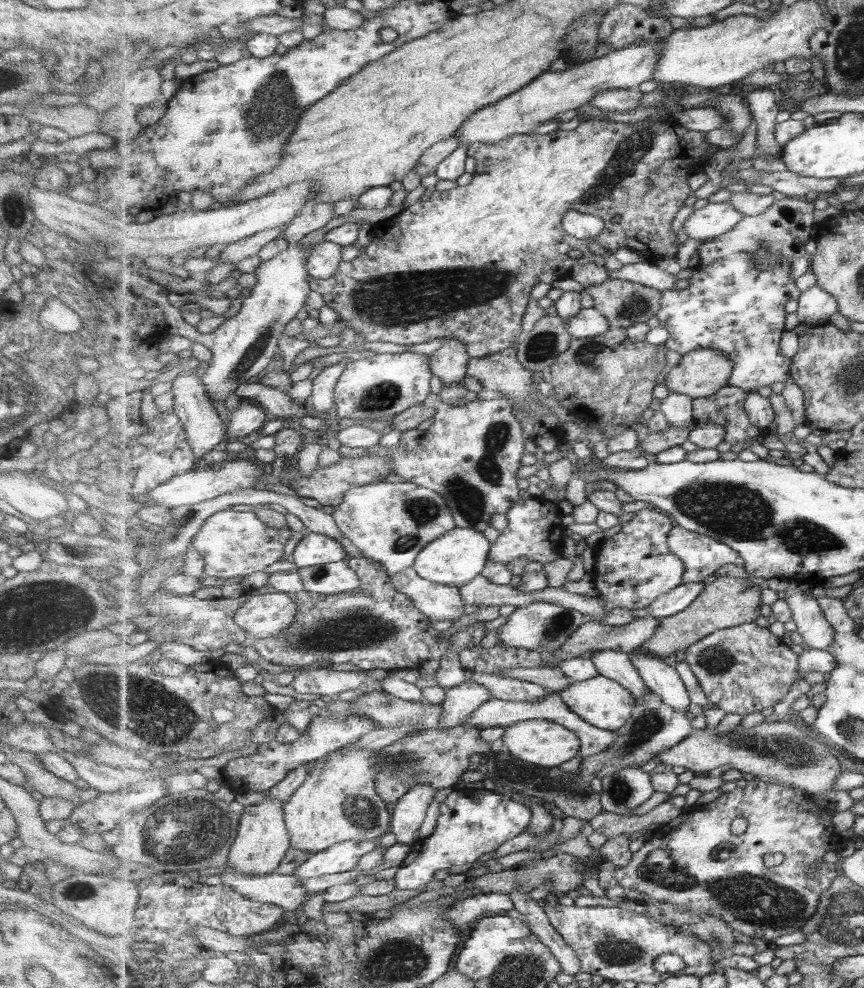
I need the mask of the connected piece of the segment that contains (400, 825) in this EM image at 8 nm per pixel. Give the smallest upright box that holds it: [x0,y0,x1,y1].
[392,784,435,846]

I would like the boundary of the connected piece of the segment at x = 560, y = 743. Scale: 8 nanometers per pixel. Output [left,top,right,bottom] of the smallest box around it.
[502,719,582,768]

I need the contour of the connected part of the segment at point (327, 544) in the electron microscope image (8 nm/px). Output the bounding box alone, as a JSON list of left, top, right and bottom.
[292,531,348,569]

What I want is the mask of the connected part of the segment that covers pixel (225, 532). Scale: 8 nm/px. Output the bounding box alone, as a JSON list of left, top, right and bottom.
[194,510,293,580]

